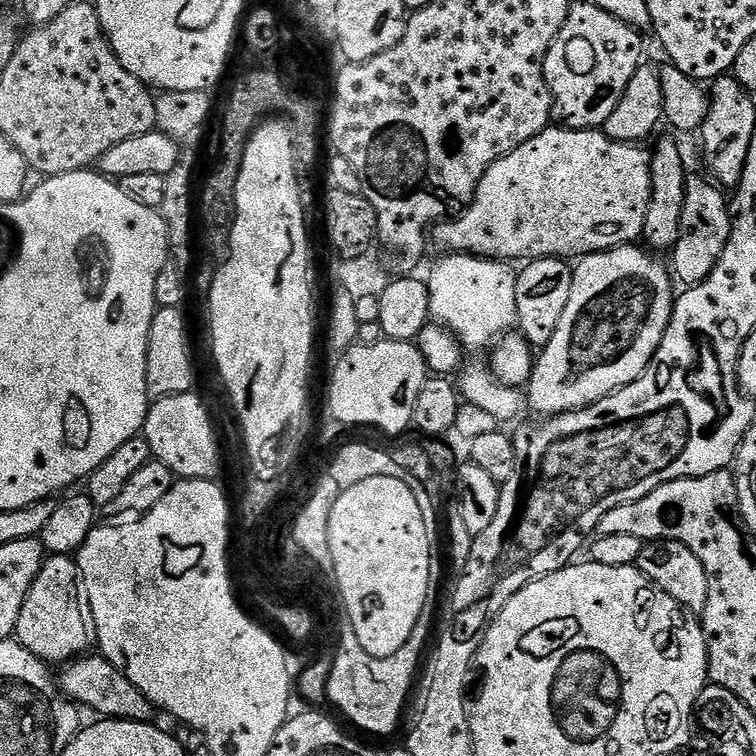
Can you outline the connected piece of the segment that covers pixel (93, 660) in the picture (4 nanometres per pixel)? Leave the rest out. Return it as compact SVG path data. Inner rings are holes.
M85 654L68 661L59 669L59 672L58 687L60 691L77 705L83 706L85 709L87 709L86 707L93 708L97 712L95 714L97 717L110 720L133 720L143 724L147 724L153 719L154 706L148 701L146 694L142 694L142 690L138 690L138 686L134 686L130 682L130 678L126 678L126 674L122 674L122 670L113 666L105 656Z

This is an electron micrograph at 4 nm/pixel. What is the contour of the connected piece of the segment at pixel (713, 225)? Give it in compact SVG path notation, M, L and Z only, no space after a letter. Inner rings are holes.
M689 175L686 182L686 202L682 202L682 226L678 234L676 247L671 249L670 268L675 279L684 286L701 284L718 266L718 258L722 258L722 250L726 250L733 213L730 211L730 200L723 191L707 175Z

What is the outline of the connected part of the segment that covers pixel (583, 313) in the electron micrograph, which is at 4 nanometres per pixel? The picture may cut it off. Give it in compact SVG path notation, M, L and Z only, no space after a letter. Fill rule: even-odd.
M633 242L605 252L591 252L573 267L570 299L566 301L566 310L562 310L558 330L554 330L554 338L550 338L547 346L539 349L532 366L532 376L526 385L527 407L529 404L544 418L573 412L630 386L630 382L647 370L670 326L674 303L673 273L659 259L663 260L647 247Z

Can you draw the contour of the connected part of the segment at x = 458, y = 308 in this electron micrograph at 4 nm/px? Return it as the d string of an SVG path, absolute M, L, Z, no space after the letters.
M444 254L439 258L441 260L433 266L432 273L426 276L431 319L453 332L460 342L460 347L469 353L480 352L483 348L491 349L501 336L511 333L516 324L517 269L511 263L502 260L485 260L483 256Z

